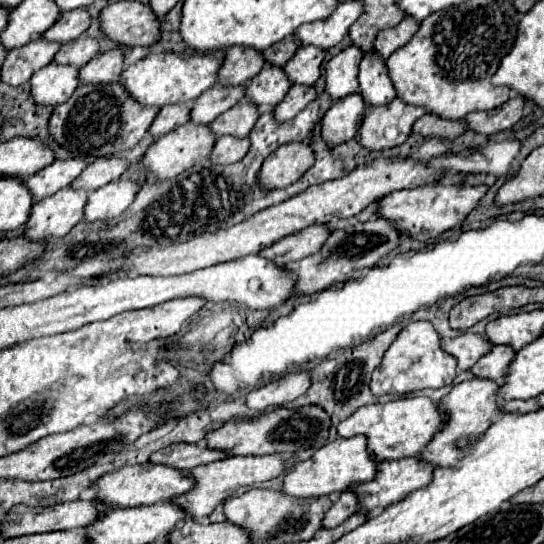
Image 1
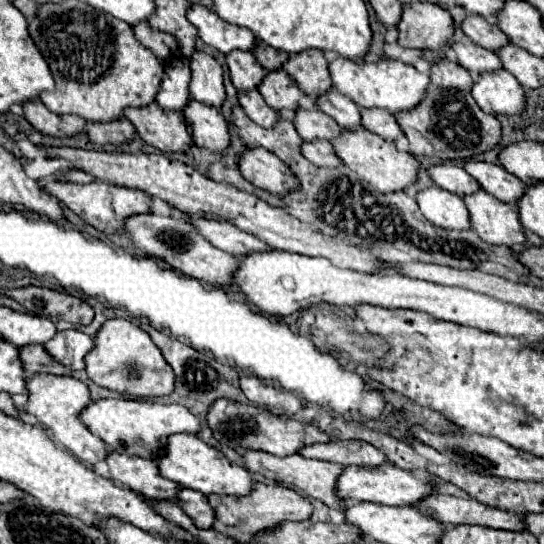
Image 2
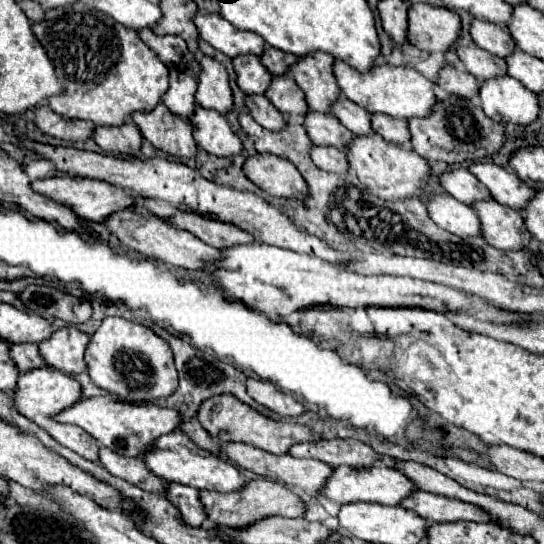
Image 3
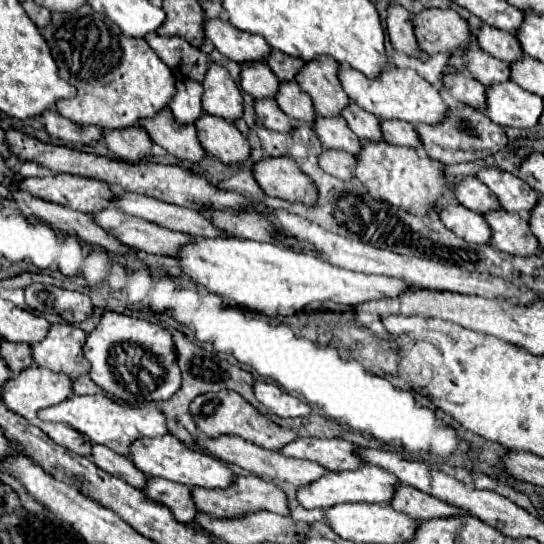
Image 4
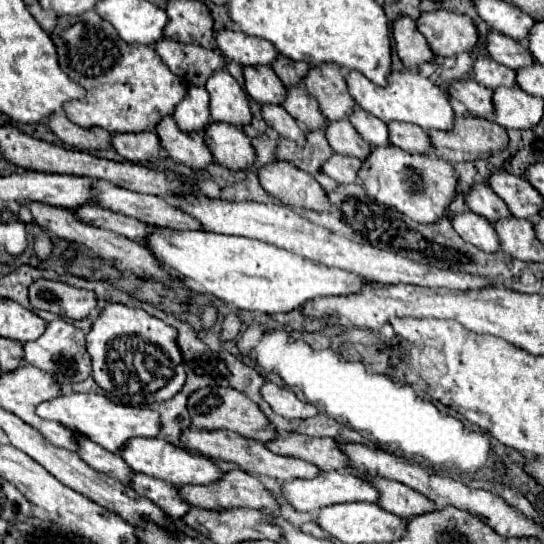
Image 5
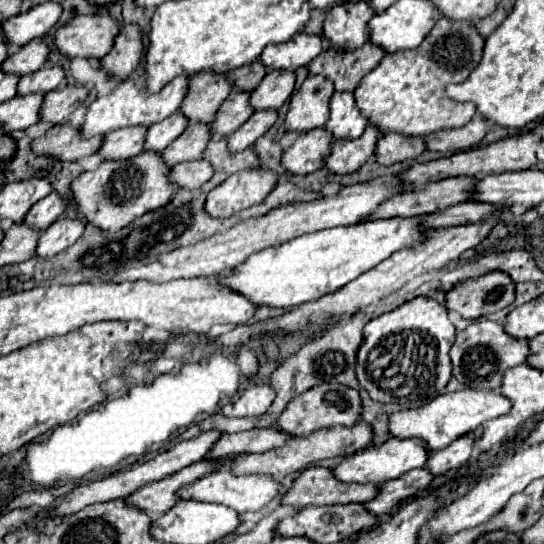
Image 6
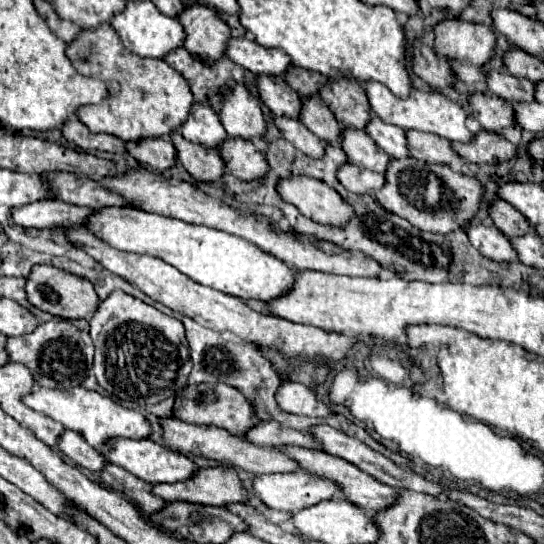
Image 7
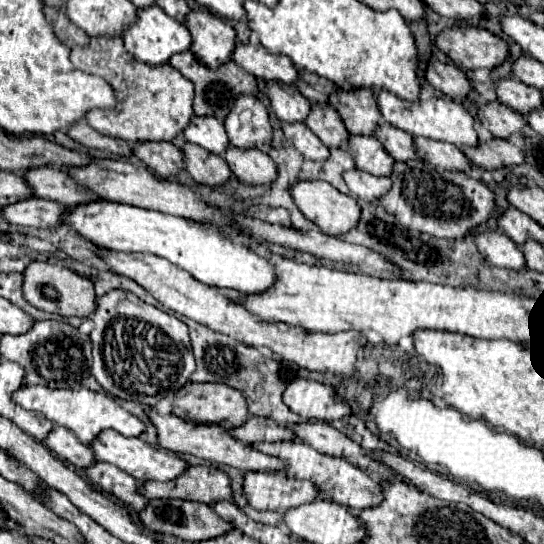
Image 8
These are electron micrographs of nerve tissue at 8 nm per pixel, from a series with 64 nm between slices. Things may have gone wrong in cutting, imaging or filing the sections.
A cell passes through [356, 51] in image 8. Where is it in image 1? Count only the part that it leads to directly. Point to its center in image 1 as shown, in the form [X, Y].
[255, 8]

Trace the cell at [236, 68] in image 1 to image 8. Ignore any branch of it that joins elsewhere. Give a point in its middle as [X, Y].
[359, 110]

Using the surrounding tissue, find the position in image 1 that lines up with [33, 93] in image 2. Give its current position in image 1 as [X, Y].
[510, 93]

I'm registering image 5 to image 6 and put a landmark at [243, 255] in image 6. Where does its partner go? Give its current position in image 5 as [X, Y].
[300, 255]

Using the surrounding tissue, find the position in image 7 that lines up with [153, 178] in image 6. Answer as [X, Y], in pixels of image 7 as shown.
[390, 178]

